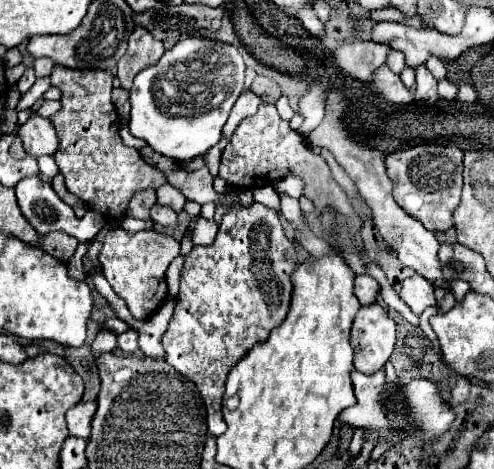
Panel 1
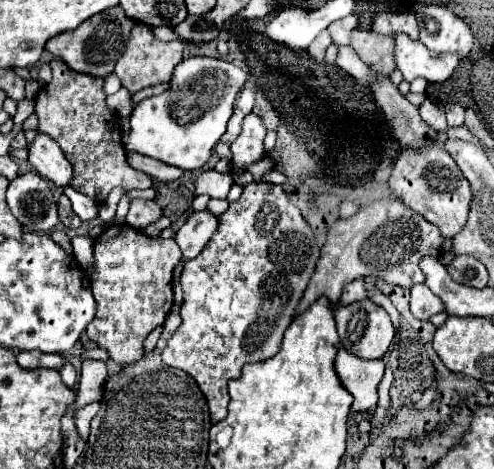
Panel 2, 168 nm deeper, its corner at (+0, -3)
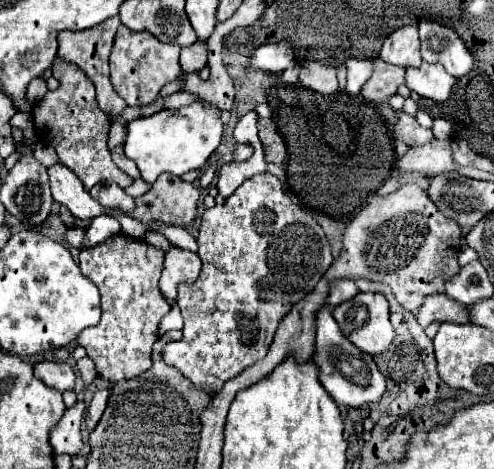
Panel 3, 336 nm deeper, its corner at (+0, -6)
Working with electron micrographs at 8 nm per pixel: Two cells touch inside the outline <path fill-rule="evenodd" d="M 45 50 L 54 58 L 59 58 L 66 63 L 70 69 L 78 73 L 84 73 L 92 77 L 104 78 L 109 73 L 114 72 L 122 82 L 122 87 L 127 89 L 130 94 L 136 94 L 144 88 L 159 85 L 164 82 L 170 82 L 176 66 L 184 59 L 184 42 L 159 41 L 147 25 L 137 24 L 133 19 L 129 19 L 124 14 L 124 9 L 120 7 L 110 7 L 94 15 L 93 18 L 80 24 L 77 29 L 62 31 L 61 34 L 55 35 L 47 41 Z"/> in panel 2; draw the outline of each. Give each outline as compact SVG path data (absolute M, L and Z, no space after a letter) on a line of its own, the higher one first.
M110 7L94 15L93 18L80 24L77 29L62 31L47 41L45 50L54 58L59 58L70 69L78 73L84 73L92 77L104 78L114 72L114 68L120 56L125 51L126 41L136 22L124 14L120 7Z
M134 24L129 39L126 41L125 51L116 62L114 73L122 82L122 87L130 94L136 94L144 88L170 82L176 66L184 59L184 42L159 41L147 25Z

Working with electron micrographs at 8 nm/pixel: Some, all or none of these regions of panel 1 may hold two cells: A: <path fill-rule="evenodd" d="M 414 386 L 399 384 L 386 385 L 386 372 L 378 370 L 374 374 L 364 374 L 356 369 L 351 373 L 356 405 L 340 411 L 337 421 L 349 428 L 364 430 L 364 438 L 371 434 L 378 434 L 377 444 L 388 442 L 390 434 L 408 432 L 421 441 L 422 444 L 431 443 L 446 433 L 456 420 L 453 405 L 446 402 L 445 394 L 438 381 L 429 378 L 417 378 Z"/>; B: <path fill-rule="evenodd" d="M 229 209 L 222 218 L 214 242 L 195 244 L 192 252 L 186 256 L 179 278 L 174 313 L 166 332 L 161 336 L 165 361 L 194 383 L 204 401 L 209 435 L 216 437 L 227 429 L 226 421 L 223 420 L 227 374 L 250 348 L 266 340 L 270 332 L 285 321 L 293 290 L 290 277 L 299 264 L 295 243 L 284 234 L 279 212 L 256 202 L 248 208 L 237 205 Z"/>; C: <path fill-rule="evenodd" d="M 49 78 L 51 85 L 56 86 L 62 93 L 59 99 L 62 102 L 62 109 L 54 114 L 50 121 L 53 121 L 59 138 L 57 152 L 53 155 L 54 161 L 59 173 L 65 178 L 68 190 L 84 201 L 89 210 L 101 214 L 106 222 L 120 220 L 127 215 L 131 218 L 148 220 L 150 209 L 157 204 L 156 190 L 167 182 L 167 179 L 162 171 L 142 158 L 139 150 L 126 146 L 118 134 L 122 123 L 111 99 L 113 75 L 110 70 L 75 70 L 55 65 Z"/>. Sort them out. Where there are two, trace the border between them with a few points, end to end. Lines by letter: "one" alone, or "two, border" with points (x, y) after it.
A: one
B: one
C: two, border (155, 191), (151, 187), (142, 188), (138, 191), (129, 200), (128, 214)

